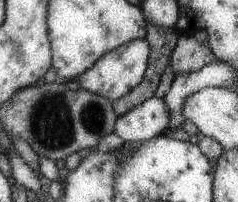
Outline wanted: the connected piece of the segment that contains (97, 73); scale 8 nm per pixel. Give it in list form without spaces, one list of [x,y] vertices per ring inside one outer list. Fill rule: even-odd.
[[[146,37],[131,40],[118,48],[103,54],[86,72],[77,77],[72,84],[81,89],[102,95],[112,102],[132,90],[144,78],[149,65],[150,43]]]

